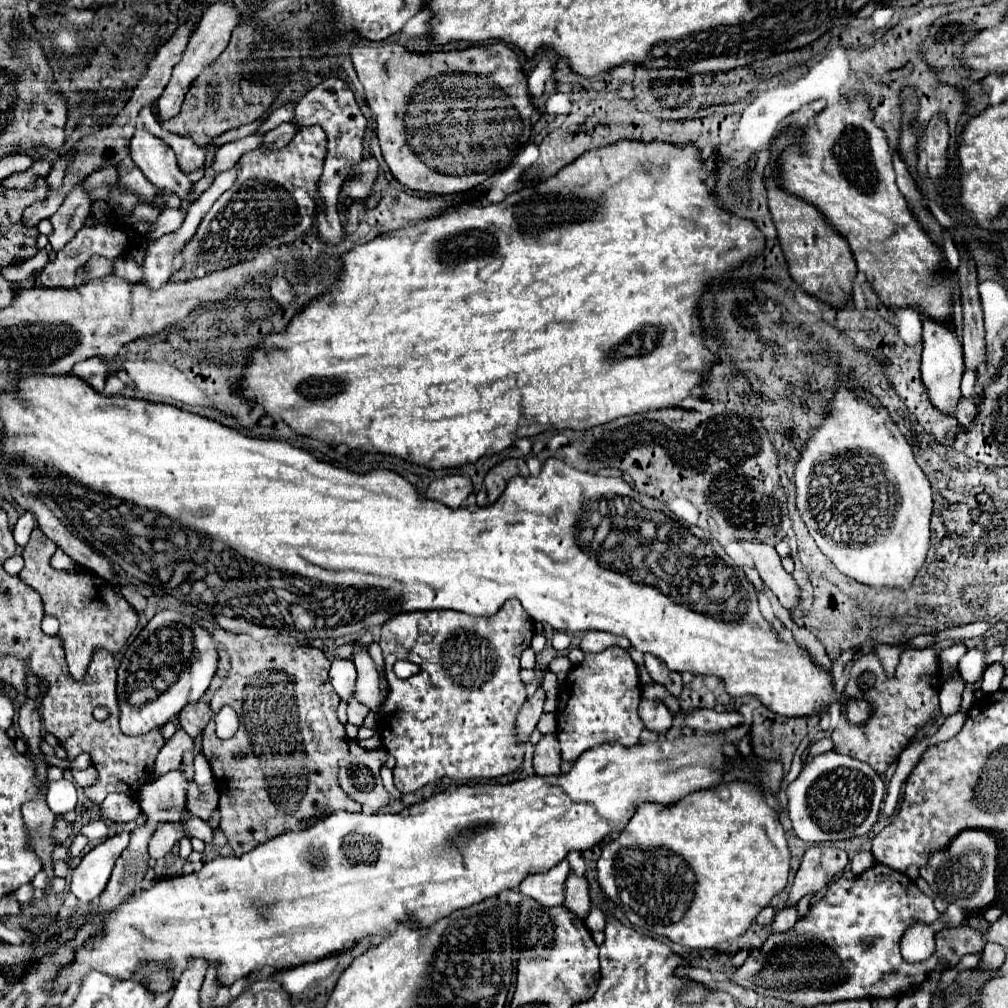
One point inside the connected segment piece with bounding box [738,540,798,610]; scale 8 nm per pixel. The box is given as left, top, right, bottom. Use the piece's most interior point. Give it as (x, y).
(766, 560)

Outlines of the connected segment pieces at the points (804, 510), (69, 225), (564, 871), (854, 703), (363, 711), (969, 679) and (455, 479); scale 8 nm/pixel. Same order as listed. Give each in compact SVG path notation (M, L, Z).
M840 384L830 402L830 416L808 440L794 470L796 506L818 548L842 574L870 586L908 588L924 564L930 546L930 482L916 464L910 444L892 422L886 408L872 406L868 400L854 394L854 386Z
M82 182L74 184L68 196L64 198L64 202L60 204L60 208L56 210L56 214L50 218L54 232L48 236L48 240L56 252L64 248L64 244L68 244L68 240L72 240L72 236L84 226L90 208L92 208L92 200L84 190Z
M562 860L554 868L542 874L532 874L520 882L520 892L534 898L542 906L562 906L564 904L564 884L570 874L568 860Z
M850 700L848 702L848 710L846 710L846 716L852 724L864 724L864 720L868 720L870 716L870 706L866 702L858 702L858 700Z
M348 700L348 722L350 724L356 724L356 726L362 726L362 720L364 716L368 714L368 706L356 702L356 700Z
M970 648L958 662L958 672L964 684L976 684L982 680L986 668L986 648Z
M448 474L442 478L432 480L428 490L424 492L426 498L438 500L450 508L458 508L468 494L472 492L472 480L466 474Z

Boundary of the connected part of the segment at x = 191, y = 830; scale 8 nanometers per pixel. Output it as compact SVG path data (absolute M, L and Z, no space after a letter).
M192 816L190 820L186 820L186 822L182 822L184 824L184 830L188 832L188 838L200 838L200 840L204 840L204 842L210 842L212 840L212 828L204 822L204 820L200 820L200 818L196 818L196 816Z

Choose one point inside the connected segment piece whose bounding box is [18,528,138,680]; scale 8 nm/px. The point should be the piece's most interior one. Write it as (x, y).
(107, 620)

